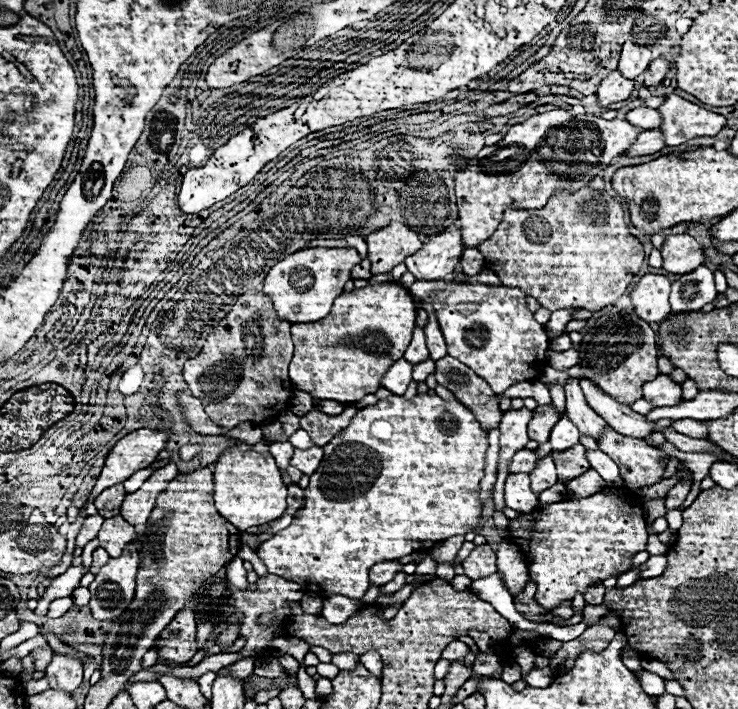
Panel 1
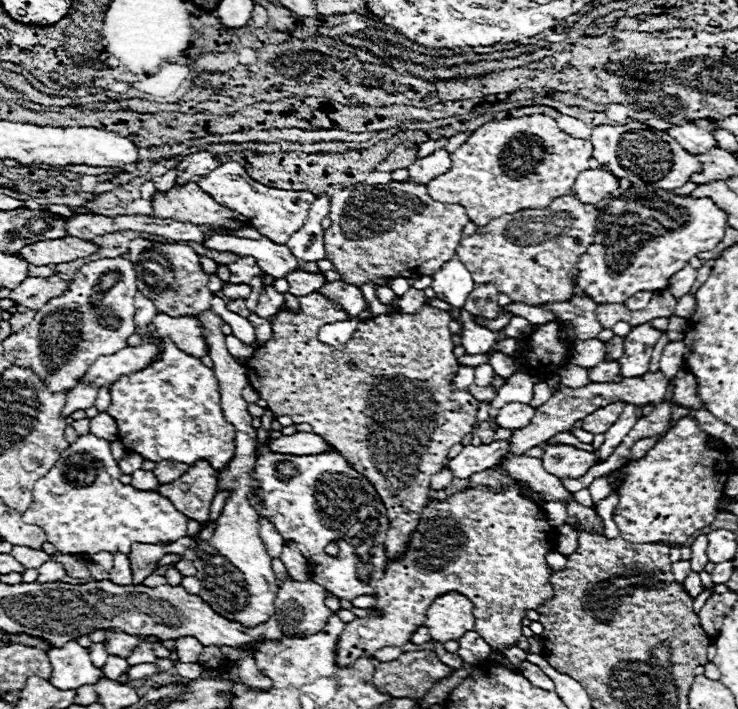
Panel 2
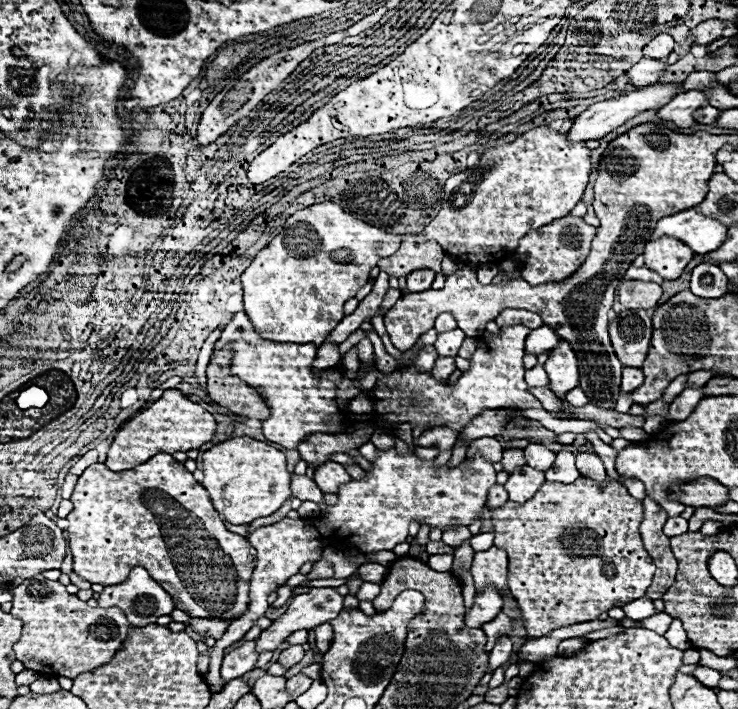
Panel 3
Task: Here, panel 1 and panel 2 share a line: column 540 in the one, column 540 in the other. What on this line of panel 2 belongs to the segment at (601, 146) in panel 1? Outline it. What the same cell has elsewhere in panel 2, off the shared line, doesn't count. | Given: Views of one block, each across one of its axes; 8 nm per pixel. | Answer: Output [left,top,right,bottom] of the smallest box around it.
[428,114,592,226]

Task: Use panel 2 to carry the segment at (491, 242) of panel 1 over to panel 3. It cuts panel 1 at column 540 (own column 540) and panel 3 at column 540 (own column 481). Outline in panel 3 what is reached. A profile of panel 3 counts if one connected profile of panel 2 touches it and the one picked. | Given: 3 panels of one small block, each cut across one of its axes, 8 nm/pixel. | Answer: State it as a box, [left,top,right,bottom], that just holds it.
[516,216,596,286]

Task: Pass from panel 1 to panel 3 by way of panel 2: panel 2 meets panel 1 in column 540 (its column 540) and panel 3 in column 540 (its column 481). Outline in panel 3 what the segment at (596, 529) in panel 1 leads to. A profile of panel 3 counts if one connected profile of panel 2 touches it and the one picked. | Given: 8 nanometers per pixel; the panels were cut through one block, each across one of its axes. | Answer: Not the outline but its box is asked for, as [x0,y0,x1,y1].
[492,476,656,638]

